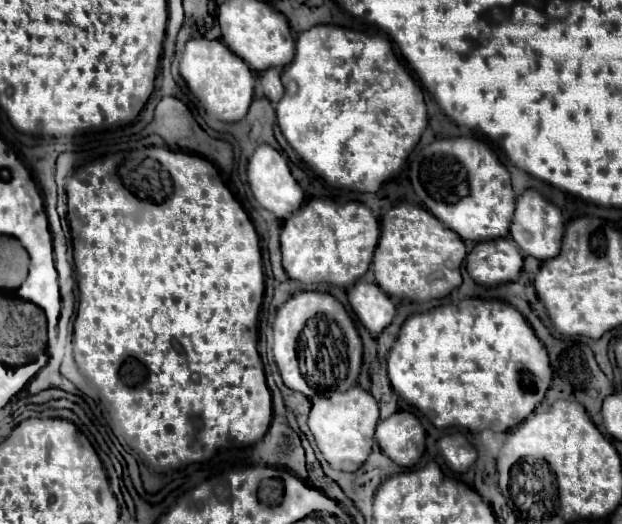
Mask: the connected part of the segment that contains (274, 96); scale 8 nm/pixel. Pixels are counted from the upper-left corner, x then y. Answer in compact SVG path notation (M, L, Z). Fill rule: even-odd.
M267 69L261 73L261 85L263 93L271 103L279 103L283 97L283 85L281 85L281 73L279 69Z

